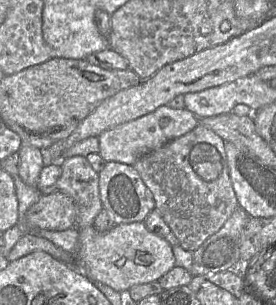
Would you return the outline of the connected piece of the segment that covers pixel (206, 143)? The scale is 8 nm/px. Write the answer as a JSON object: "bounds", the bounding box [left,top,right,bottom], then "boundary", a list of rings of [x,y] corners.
{"bounds":[133,125,239,252],"boundary":[[[198,125],[187,134],[141,156],[133,165],[151,191],[155,210],[161,215],[185,251],[194,252],[215,234],[239,207],[229,176],[225,141],[205,126]]]}

